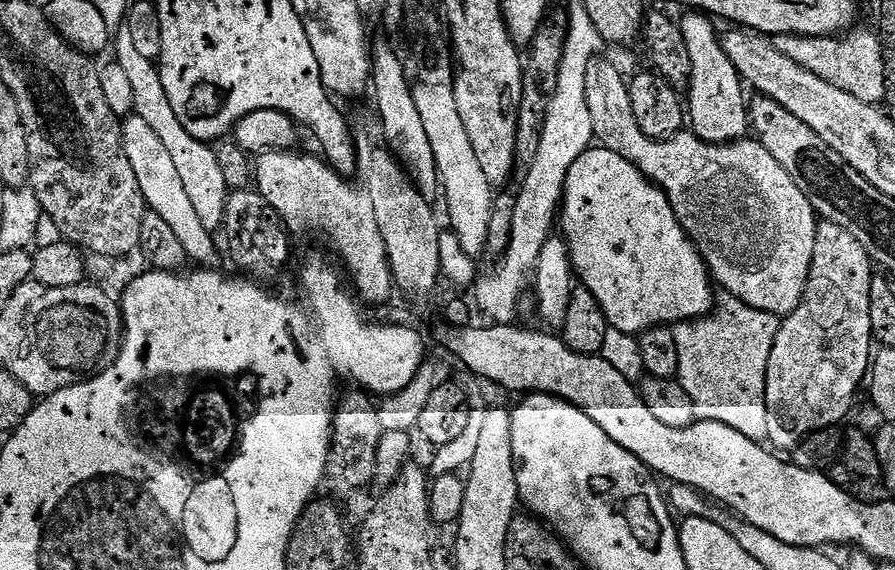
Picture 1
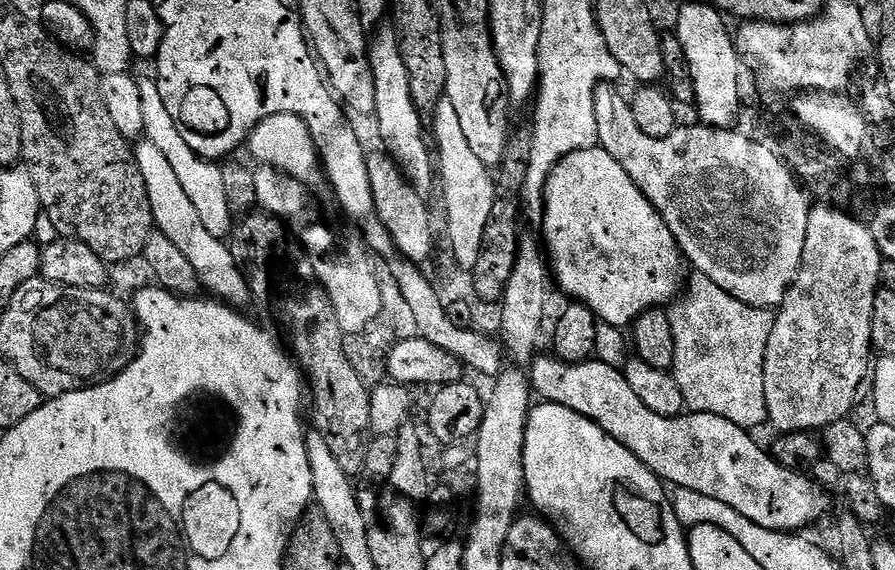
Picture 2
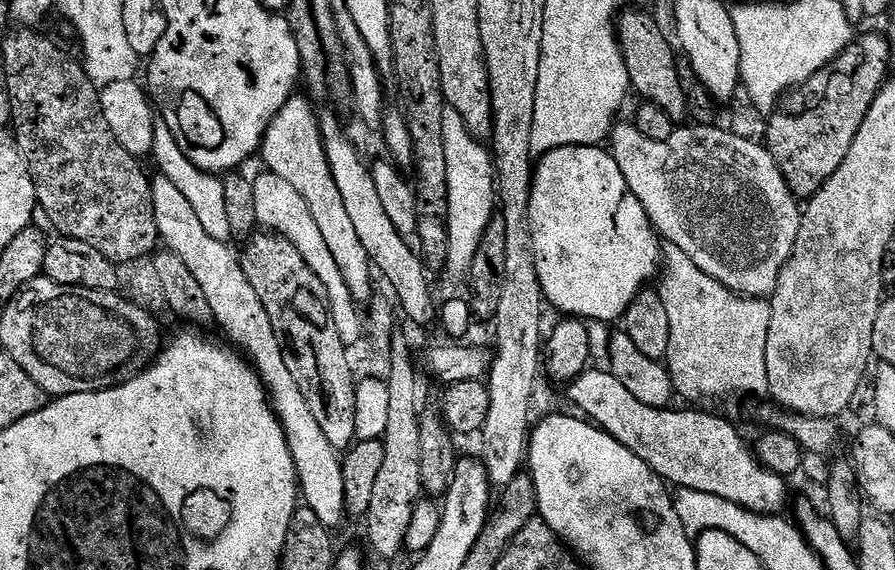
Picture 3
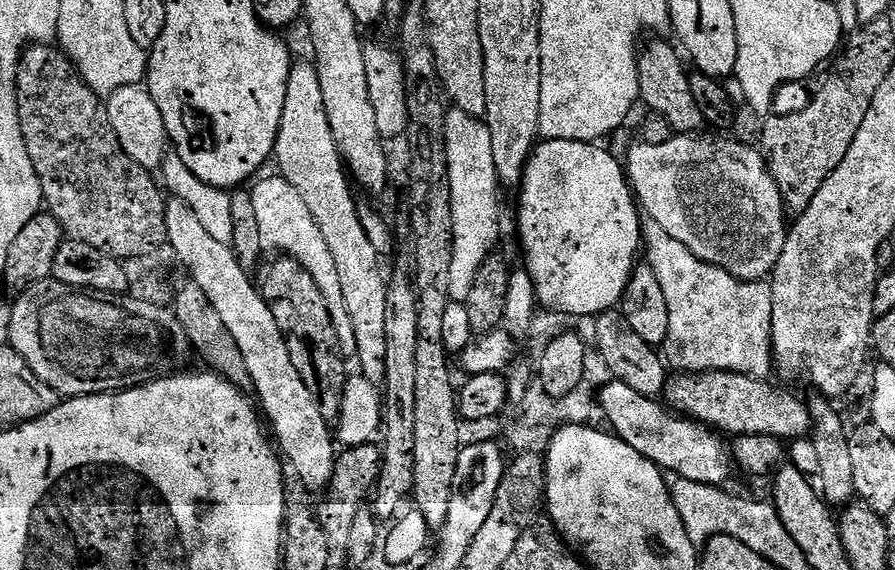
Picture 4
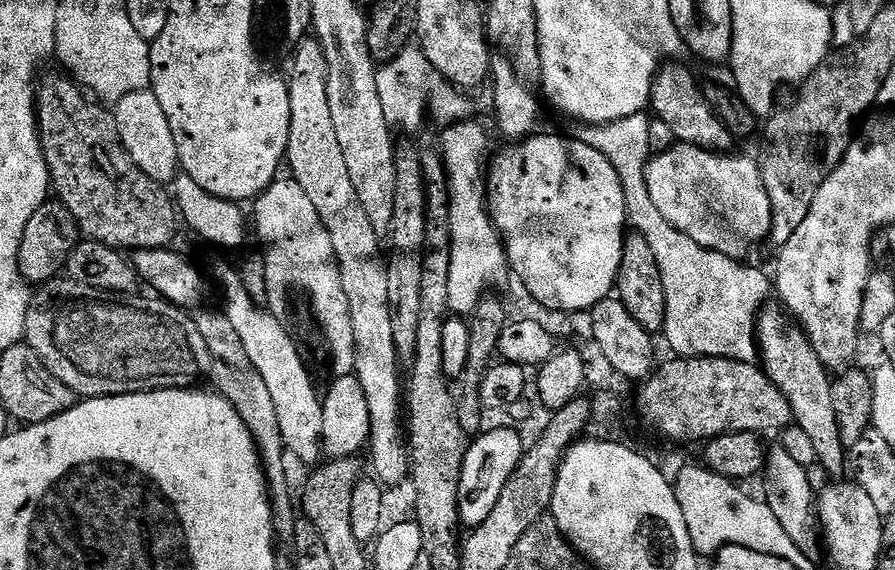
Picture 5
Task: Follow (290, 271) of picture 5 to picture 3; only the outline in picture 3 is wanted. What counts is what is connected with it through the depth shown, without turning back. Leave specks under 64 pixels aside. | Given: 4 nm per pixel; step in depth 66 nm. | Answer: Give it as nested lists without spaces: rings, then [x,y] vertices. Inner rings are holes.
[[[267,170],[261,173],[260,177],[256,176],[253,179],[254,203],[259,227],[276,232],[290,242],[294,242],[298,254],[306,258],[306,266],[310,266],[310,270],[314,270],[314,274],[322,278],[322,286],[326,286],[330,294],[332,313],[336,316],[338,330],[342,334],[344,343],[349,345],[356,342],[362,335],[360,316],[356,313],[357,305],[344,281],[338,262],[334,260],[334,254],[330,254],[330,246],[326,246],[326,242],[322,239],[322,233],[318,230],[318,222],[314,222],[314,214],[310,214],[310,206],[306,206],[306,198],[302,198],[302,194],[298,194],[298,190],[294,190],[294,186],[286,182],[286,178],[278,178]]]

